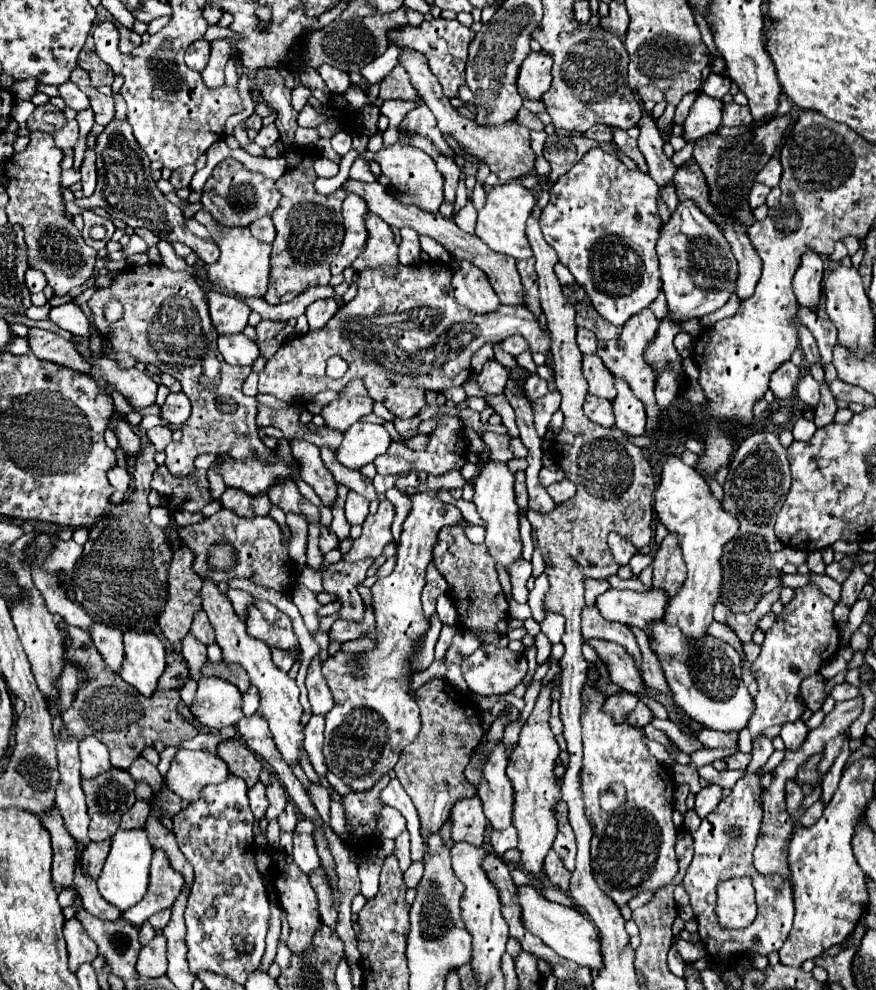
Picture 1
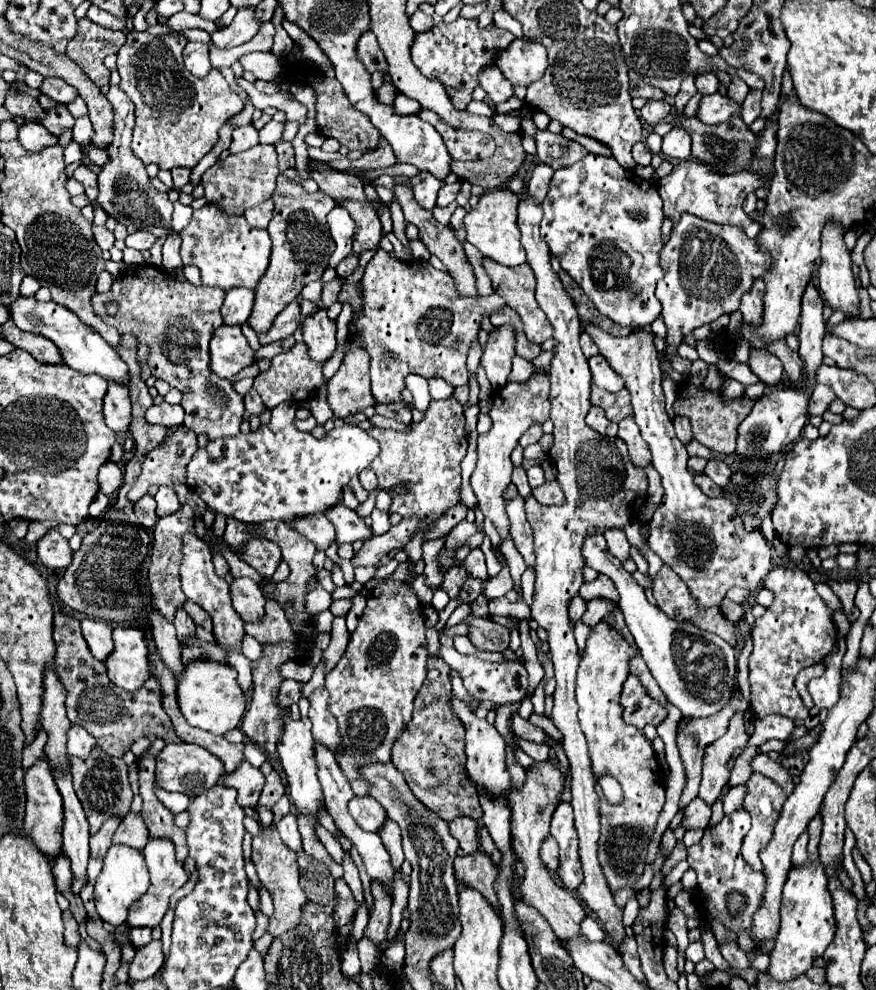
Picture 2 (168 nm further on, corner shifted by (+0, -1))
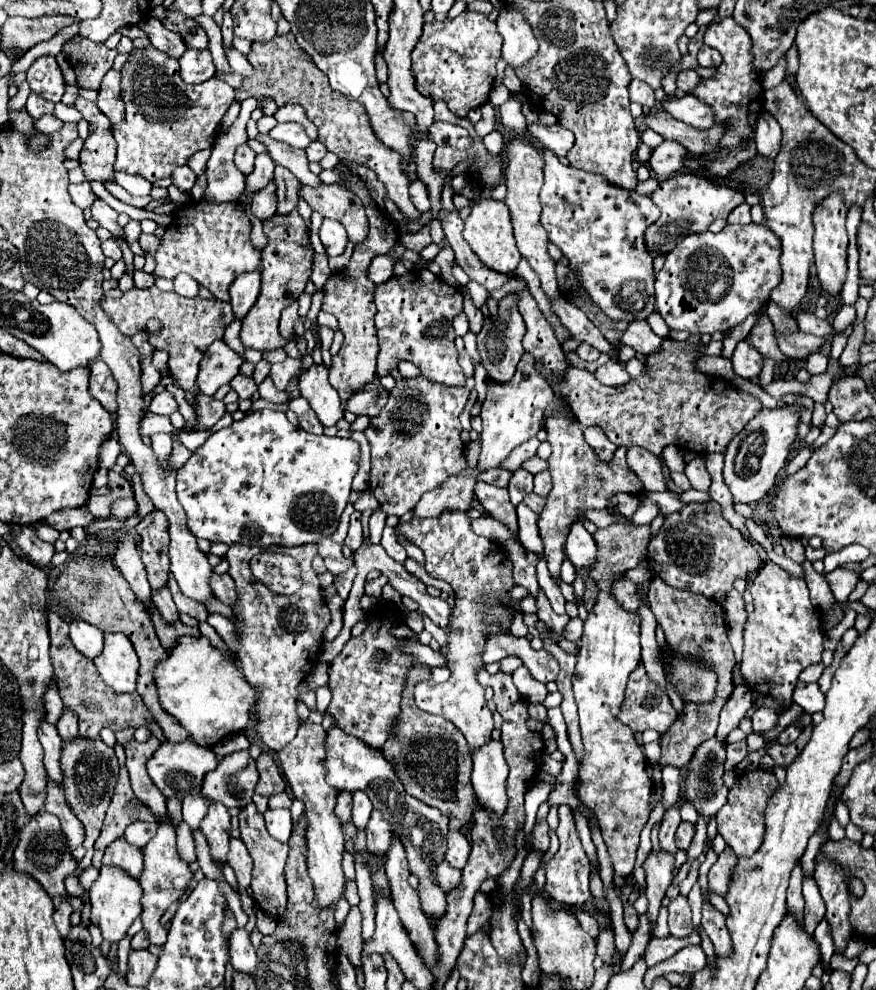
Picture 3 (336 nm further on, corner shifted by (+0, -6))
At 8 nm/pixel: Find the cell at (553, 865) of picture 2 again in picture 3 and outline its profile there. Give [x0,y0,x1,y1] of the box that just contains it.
[532,820,550,850]

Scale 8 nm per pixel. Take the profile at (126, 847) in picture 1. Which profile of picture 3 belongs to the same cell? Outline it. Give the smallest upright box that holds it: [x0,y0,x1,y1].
[90,866,142,944]

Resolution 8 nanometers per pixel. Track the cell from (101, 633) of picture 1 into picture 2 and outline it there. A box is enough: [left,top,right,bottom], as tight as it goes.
[82,619,112,661]

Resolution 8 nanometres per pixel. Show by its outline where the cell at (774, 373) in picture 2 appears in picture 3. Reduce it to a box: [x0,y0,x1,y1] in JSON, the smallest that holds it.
[730,340,762,380]

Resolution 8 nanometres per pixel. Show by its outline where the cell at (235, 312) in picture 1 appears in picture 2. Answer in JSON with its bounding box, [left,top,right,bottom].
[220,289,254,325]

